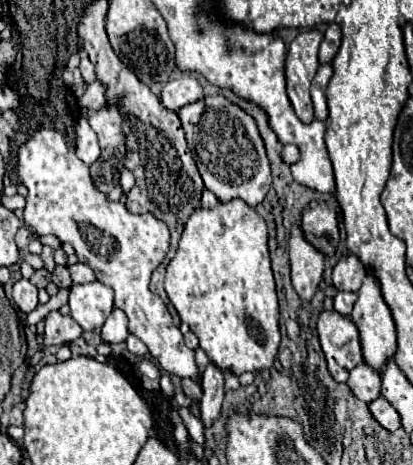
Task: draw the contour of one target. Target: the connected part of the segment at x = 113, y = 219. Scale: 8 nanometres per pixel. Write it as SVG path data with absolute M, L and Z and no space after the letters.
M37 129L35 135L27 143L19 145L17 175L19 175L19 181L29 189L27 205L23 209L23 223L35 235L55 235L61 243L71 243L79 261L89 265L95 271L97 281L113 287L115 307L125 311L125 315L129 317L129 333L139 337L149 347L151 357L161 365L161 369L181 379L187 377L187 379L193 379L195 383L201 383L201 373L195 363L195 351L185 345L183 333L179 331L179 327L173 325L165 303L149 291L151 273L159 267L159 263L165 259L169 251L169 229L165 221L157 219L151 211L133 215L125 209L123 203L109 201L109 197L101 193L99 187L95 185L89 173L89 165L77 157L75 149L67 145L65 135L57 129Z

